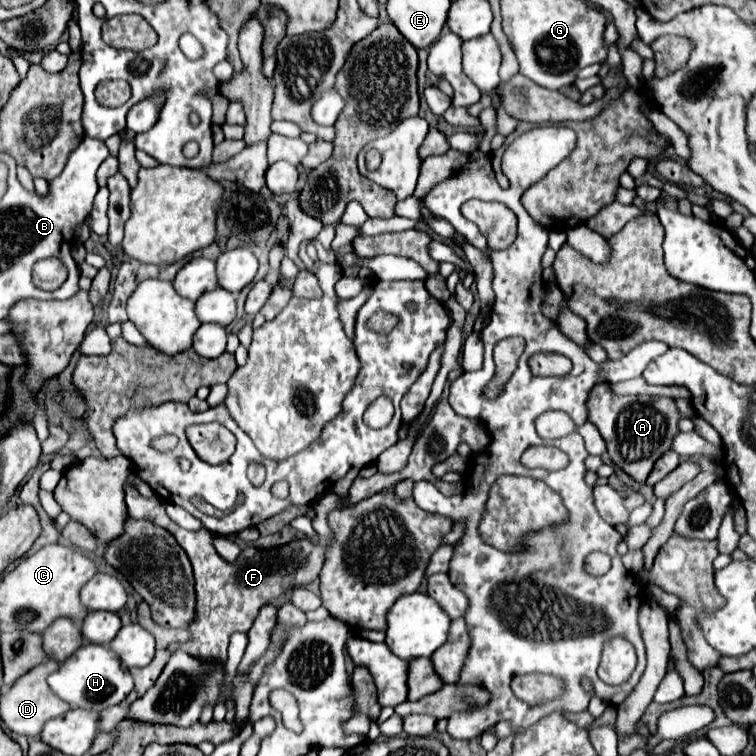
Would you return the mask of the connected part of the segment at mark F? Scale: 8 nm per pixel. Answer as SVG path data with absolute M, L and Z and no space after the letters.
M125 488L125 502L129 516L135 518L149 518L157 526L163 526L165 530L171 530L179 542L179 546L187 552L191 564L193 564L193 574L195 574L195 592L197 592L197 606L195 606L195 618L189 624L191 640L185 644L179 644L185 652L191 652L193 656L199 656L203 660L227 660L227 646L229 638L235 632L249 632L253 626L253 620L257 618L261 606L269 604L269 600L275 600L283 594L287 594L293 588L311 584L325 562L325 550L331 540L331 528L327 522L327 516L331 510L337 510L343 502L347 500L345 496L337 496L335 492L327 492L315 500L315 518L313 518L313 528L319 536L319 542L311 542L309 538L305 540L293 540L285 546L279 548L253 548L245 546L241 554L237 556L235 562L221 560L211 544L213 536L205 530L185 530L177 526L167 514L165 514L165 502L159 500L159 496L153 498L143 498L135 488Z

